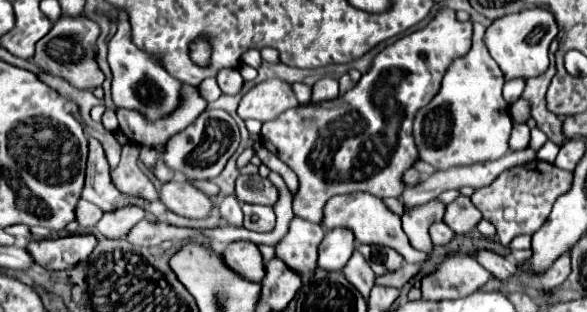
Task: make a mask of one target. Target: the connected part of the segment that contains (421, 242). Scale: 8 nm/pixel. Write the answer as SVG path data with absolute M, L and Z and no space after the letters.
M430 201L426 205L420 205L420 207L412 207L408 209L404 215L402 215L402 227L404 227L404 233L408 235L410 239L410 245L418 251L424 251L424 253L430 253L434 249L432 241L430 241L430 235L428 235L428 229L432 223L436 221L442 221L444 217L444 205L438 203L438 201Z

